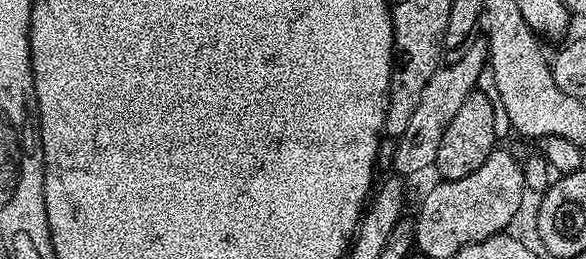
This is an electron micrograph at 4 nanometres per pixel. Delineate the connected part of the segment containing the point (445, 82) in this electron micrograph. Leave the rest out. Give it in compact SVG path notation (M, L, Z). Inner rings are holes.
M477 37L458 61L441 66L439 71L430 77L426 89L422 89L422 98L418 100L418 109L414 109L414 117L410 117L410 125L406 125L406 133L398 136L396 156L392 167L401 176L410 177L424 171L435 164L438 157L438 145L442 145L442 133L446 133L446 125L454 118L454 113L462 109L462 101L477 90L480 78L485 77L489 66L488 40Z

